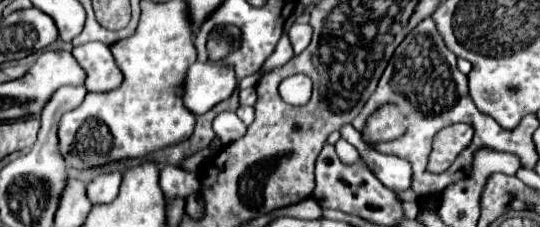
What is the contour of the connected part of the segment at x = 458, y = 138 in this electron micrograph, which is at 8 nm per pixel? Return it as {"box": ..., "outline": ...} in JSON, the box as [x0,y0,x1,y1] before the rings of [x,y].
{"box":[427,123,473,173],"outline":[[[466,123],[449,125],[433,138],[432,151],[427,169],[432,173],[441,173],[451,166],[457,153],[461,153],[473,139],[473,129]]]}

